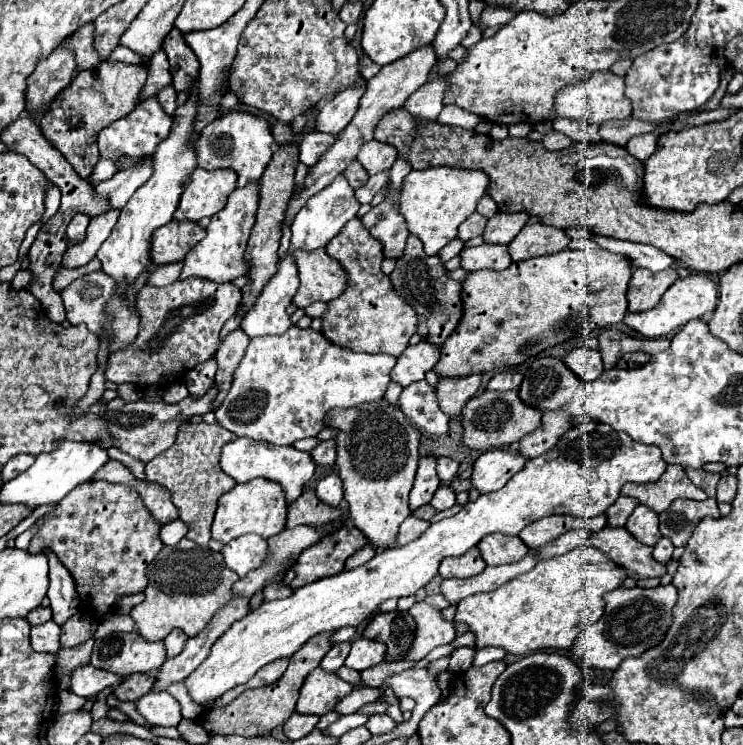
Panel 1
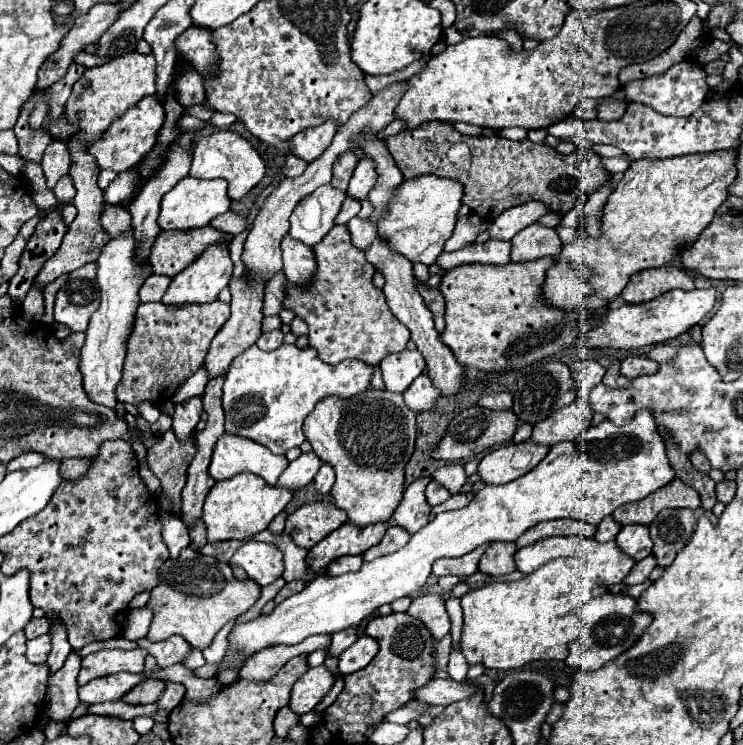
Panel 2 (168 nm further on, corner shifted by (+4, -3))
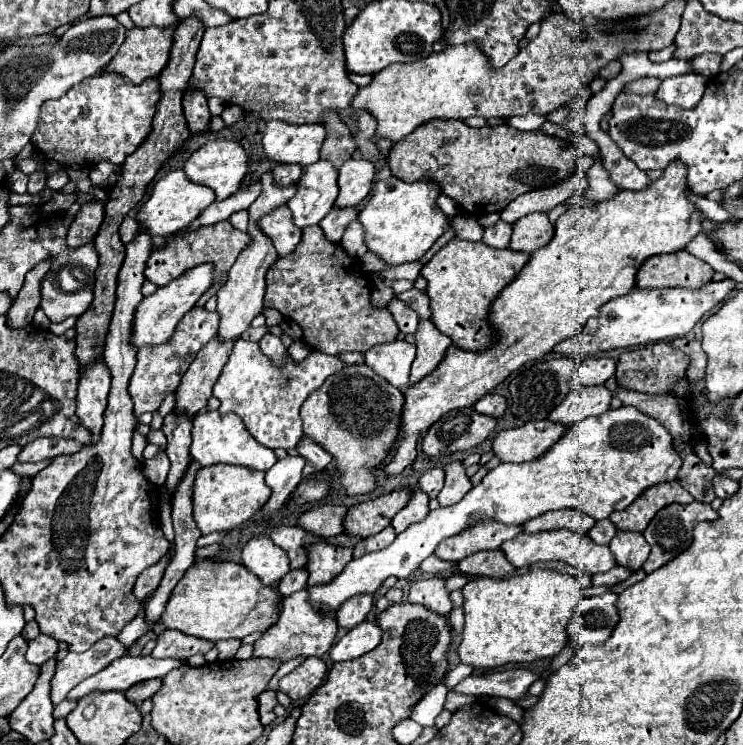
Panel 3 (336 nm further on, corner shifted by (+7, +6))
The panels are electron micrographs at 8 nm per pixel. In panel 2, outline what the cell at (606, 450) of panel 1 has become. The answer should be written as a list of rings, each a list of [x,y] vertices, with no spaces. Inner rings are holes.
[[[641,409],[641,413],[633,415],[633,421],[621,427],[611,421],[591,425],[575,441],[551,447],[549,455],[523,477],[503,485],[485,485],[467,507],[439,513],[423,529],[411,535],[403,549],[371,563],[363,563],[355,573],[339,577],[319,575],[309,581],[301,593],[279,603],[271,615],[259,615],[253,621],[235,625],[229,635],[227,655],[219,663],[219,671],[223,669],[223,663],[227,665],[235,659],[239,659],[241,667],[253,653],[277,643],[295,645],[309,635],[333,635],[341,629],[357,627],[381,605],[419,591],[431,573],[433,561],[439,557],[461,557],[491,541],[513,543],[529,527],[549,519],[571,517],[599,525],[603,517],[611,515],[619,505],[641,501],[673,479],[675,471],[669,465],[665,443],[657,433],[649,409]]]

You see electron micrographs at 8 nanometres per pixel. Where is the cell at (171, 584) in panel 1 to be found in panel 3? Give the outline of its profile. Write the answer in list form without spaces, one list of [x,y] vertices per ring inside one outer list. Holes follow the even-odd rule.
[[[196,560],[172,590],[160,622],[166,628],[176,628],[184,634],[212,642],[224,638],[244,638],[252,632],[270,628],[278,620],[276,602],[280,598],[280,592],[264,586],[258,576],[248,572],[242,564]]]

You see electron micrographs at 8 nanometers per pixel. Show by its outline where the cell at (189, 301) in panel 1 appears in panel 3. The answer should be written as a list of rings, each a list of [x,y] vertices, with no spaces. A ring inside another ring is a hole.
[[[194,306],[190,312],[184,314],[184,318],[178,322],[172,338],[166,344],[158,346],[142,346],[138,348],[138,362],[134,368],[134,374],[128,384],[128,392],[134,400],[134,414],[140,416],[144,412],[154,412],[160,408],[166,394],[174,392],[180,384],[180,378],[196,358],[198,350],[218,332],[218,312],[206,310],[204,306]]]

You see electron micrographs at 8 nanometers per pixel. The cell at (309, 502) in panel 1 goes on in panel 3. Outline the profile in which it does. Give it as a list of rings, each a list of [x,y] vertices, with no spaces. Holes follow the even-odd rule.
[[[320,504],[320,506],[314,506],[308,512],[300,514],[298,526],[316,536],[336,536],[336,534],[342,534],[342,530],[344,530],[342,520],[344,520],[346,510],[348,510],[346,506]]]

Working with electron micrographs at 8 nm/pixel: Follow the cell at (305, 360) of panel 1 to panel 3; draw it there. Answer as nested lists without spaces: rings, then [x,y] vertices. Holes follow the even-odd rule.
[[[238,338],[230,352],[230,360],[224,366],[218,382],[214,384],[212,396],[220,400],[220,412],[234,412],[240,416],[248,432],[268,448],[294,448],[302,438],[302,420],[298,416],[302,402],[310,392],[322,386],[322,382],[340,372],[346,366],[338,356],[312,350],[302,362],[294,362],[288,354],[288,360],[278,366],[260,350],[256,342],[246,342]],[[288,410],[288,414],[284,414]]]

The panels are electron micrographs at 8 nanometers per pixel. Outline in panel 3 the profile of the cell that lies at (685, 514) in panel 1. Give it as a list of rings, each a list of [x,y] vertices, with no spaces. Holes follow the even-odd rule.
[[[692,502],[692,504],[670,504],[666,508],[662,508],[648,524],[648,528],[642,532],[646,542],[652,546],[650,550],[650,556],[648,560],[644,562],[642,570],[648,574],[648,572],[654,572],[656,568],[664,566],[668,560],[672,560],[678,552],[686,550],[690,546],[690,540],[692,540],[692,528],[696,522],[702,522],[702,520],[716,520],[718,518],[718,512],[712,510],[710,504],[704,504],[704,502]]]

